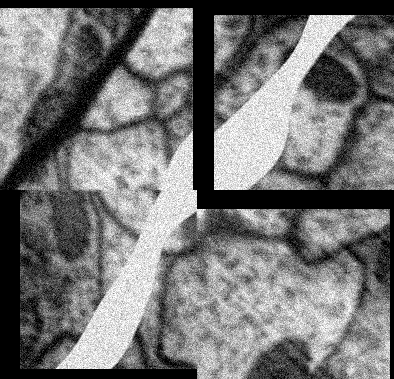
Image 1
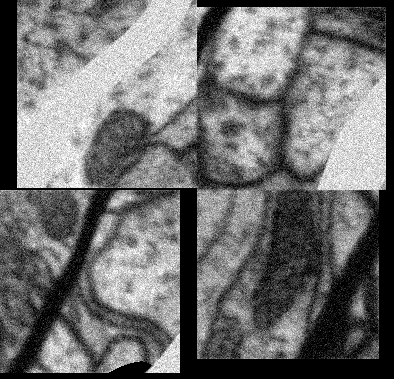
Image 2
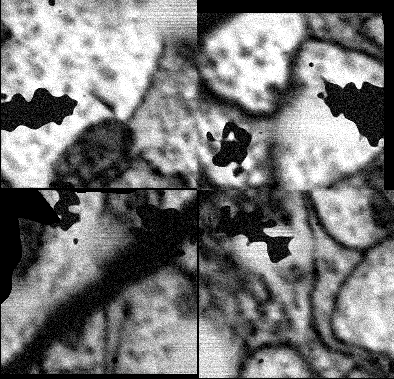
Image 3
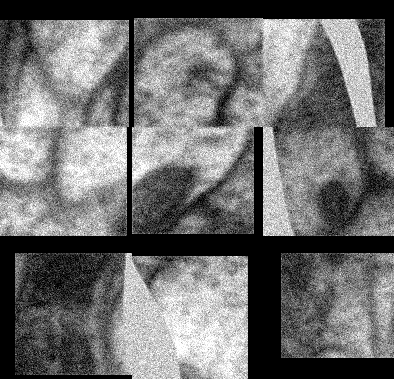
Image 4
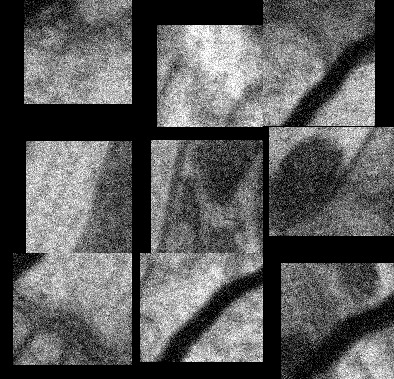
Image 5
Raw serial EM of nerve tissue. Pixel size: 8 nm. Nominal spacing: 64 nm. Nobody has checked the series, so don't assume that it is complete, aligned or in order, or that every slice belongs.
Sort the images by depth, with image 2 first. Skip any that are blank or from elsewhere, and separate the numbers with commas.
2, 5, 3, 4, 1

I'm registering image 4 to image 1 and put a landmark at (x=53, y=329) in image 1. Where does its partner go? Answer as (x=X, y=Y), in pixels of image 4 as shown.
(x=314, y=343)

